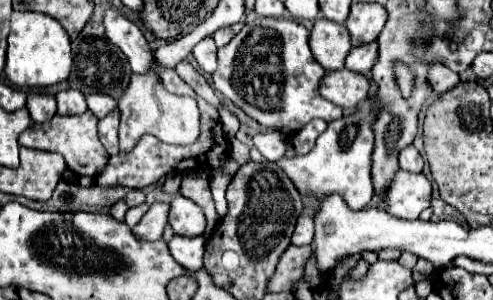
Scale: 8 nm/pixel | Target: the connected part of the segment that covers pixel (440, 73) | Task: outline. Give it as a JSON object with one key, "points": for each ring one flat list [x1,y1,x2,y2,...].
{"points":[[430,64,428,68,428,76,426,76,428,84,432,86,434,92,448,92,452,86,456,86,460,82,458,74,448,70,444,64]]}

